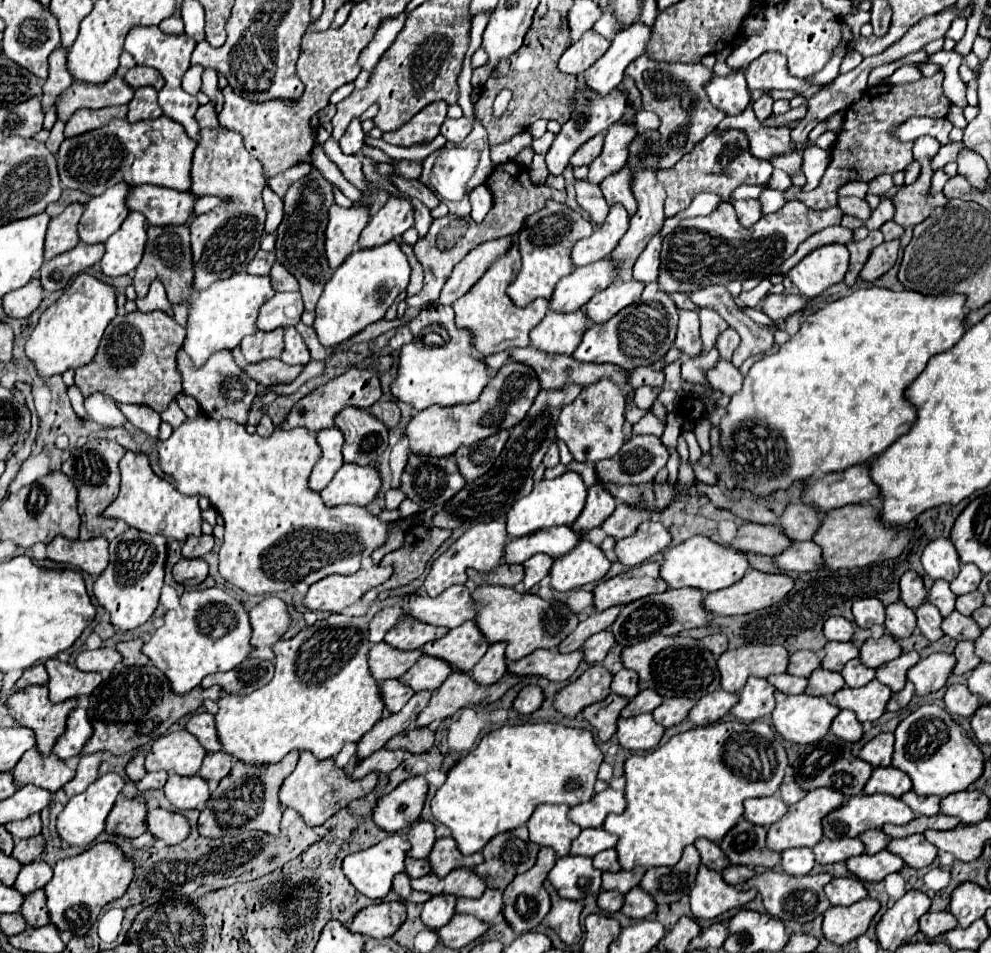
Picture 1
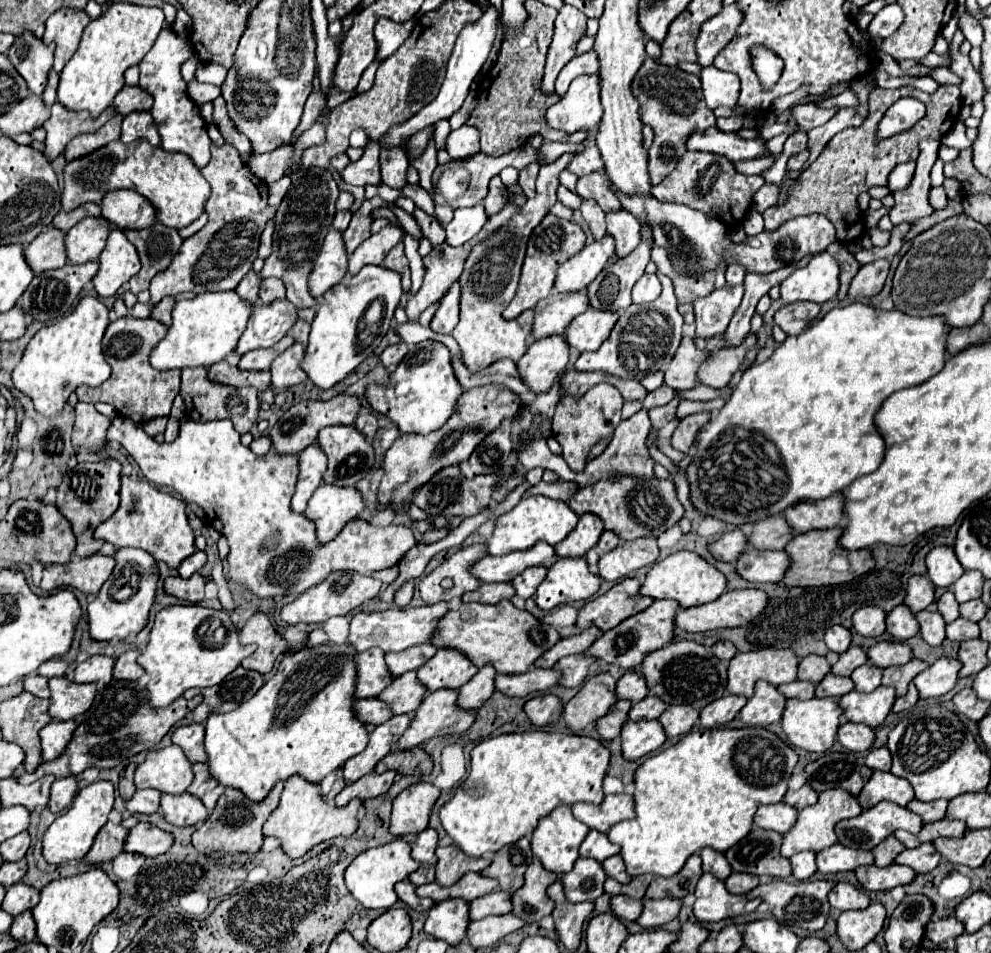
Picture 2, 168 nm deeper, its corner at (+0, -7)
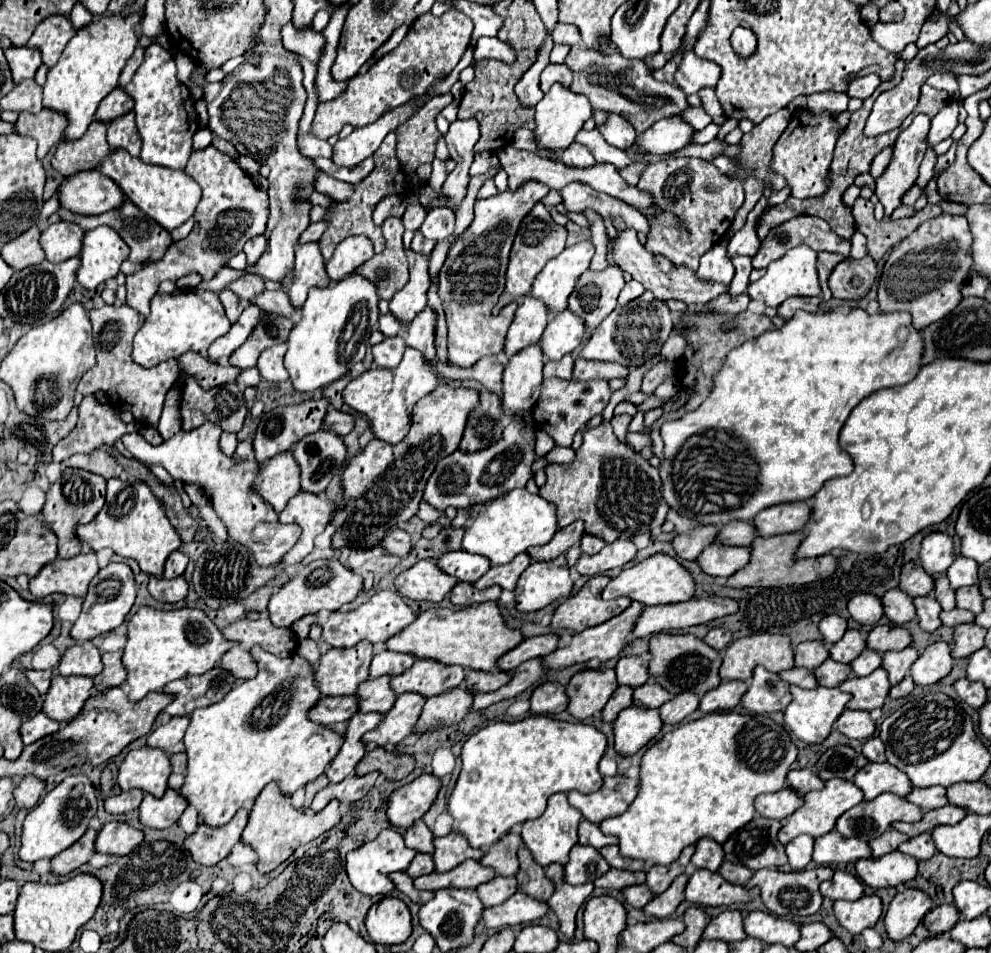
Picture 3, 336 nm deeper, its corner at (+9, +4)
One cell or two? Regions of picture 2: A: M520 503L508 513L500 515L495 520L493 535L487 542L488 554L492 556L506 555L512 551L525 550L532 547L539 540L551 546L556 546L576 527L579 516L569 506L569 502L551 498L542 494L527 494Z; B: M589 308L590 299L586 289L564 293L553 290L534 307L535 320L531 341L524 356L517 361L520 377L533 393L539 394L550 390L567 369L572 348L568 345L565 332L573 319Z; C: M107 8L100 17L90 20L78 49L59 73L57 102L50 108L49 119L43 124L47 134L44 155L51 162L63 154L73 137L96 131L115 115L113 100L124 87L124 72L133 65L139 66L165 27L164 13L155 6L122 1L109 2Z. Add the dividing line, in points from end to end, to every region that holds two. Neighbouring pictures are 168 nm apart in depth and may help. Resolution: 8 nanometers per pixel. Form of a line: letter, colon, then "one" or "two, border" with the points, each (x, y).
A: one
B: two, border (564, 334), (552, 334), (531, 341)
C: two, border (57, 102), (72, 110), (87, 110), (93, 116), (97, 116), (109, 105), (112, 106)

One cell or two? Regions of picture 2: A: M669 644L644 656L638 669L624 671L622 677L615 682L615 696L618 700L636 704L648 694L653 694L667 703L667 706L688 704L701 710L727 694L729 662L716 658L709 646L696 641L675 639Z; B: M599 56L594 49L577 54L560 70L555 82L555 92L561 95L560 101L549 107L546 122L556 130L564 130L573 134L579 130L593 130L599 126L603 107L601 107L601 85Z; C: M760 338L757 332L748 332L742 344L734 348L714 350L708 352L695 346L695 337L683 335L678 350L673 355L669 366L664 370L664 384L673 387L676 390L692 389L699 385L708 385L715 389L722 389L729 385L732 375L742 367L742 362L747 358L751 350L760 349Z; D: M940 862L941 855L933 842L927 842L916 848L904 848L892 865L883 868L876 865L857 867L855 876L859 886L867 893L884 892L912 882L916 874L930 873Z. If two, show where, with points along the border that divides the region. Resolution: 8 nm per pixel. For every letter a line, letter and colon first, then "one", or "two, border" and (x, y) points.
A: two, border (638, 668), (644, 681), (649, 693)
B: two, border (596, 72), (579, 74), (568, 85), (563, 96)
C: two, border (711, 352), (710, 358), (698, 369), (698, 380), (701, 383)
D: two, border (894, 862), (905, 864), (917, 873)

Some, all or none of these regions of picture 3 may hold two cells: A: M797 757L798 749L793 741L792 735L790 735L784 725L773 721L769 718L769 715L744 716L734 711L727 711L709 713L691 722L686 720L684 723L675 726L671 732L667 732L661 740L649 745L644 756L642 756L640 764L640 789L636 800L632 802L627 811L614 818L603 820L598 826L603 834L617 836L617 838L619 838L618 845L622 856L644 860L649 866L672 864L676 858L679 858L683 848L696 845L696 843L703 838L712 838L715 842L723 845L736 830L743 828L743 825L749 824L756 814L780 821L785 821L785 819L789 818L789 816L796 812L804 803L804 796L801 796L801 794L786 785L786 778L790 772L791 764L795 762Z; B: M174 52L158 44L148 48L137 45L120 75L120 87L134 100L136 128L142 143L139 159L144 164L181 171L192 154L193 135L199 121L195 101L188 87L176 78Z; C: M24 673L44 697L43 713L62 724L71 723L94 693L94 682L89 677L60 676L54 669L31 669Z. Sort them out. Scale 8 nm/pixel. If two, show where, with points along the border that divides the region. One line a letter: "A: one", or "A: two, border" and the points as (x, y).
A: two, border (786, 786), (774, 792), (760, 794), (754, 800), (754, 807), (757, 813)
B: two, border (145, 49), (142, 62), (134, 75), (127, 83), (121, 86)
C: two, border (56, 671), (51, 676), (50, 685), (43, 696)

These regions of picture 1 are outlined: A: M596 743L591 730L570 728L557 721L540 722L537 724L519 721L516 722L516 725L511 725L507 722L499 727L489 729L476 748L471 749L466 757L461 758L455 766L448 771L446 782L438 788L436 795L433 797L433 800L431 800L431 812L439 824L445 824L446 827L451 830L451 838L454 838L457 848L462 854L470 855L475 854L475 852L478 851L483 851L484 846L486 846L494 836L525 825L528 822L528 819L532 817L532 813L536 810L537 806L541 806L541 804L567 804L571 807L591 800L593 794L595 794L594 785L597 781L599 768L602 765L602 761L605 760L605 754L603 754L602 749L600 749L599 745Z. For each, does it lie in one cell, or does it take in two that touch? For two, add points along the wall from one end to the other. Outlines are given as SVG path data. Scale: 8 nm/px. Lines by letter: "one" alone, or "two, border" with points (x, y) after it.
A: one

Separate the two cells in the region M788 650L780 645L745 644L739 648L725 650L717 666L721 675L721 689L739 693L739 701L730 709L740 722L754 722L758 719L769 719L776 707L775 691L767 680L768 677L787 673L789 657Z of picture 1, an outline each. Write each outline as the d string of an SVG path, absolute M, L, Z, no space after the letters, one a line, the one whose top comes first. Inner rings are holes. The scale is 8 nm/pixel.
M745 644L725 650L717 659L721 689L739 693L751 676L767 679L787 673L790 656L780 645Z
M751 676L739 692L739 701L730 709L740 722L754 722L758 719L769 719L776 707L776 687L766 678Z

